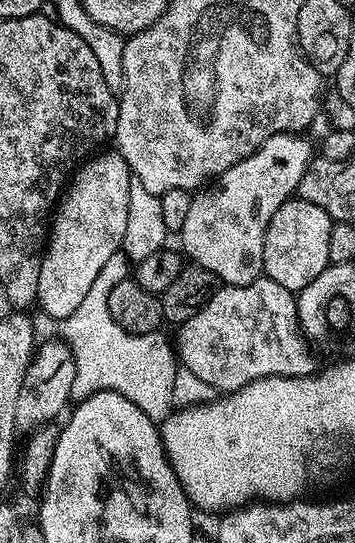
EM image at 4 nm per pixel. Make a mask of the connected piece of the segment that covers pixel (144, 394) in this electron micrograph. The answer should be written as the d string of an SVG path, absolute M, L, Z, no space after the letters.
M121 251L115 253L107 260L105 267L97 271L97 279L93 279L93 287L89 287L77 311L61 322L61 337L71 348L75 364L71 395L72 398L82 399L101 391L113 391L137 403L137 407L141 407L151 421L162 423L173 412L171 400L175 397L177 370L173 360L173 345L167 342L163 331L137 335L126 333L117 323L113 323L113 315L109 315L109 291L113 291L117 283L128 280L128 277L127 257Z

